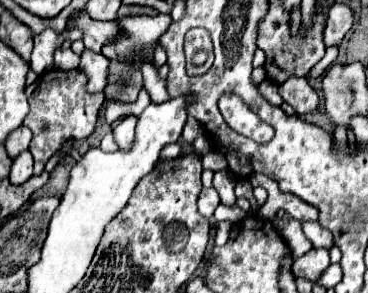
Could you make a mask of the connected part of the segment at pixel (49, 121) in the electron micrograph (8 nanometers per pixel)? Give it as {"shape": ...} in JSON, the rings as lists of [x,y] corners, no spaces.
{"shape":[[[50,70],[36,78],[34,84],[26,86],[30,112],[24,120],[24,126],[28,126],[34,132],[34,138],[30,142],[30,152],[34,156],[34,174],[42,174],[46,162],[50,156],[62,146],[64,140],[74,138],[88,138],[98,122],[98,112],[104,104],[104,94],[90,94],[86,92],[86,74],[80,70]]]}

